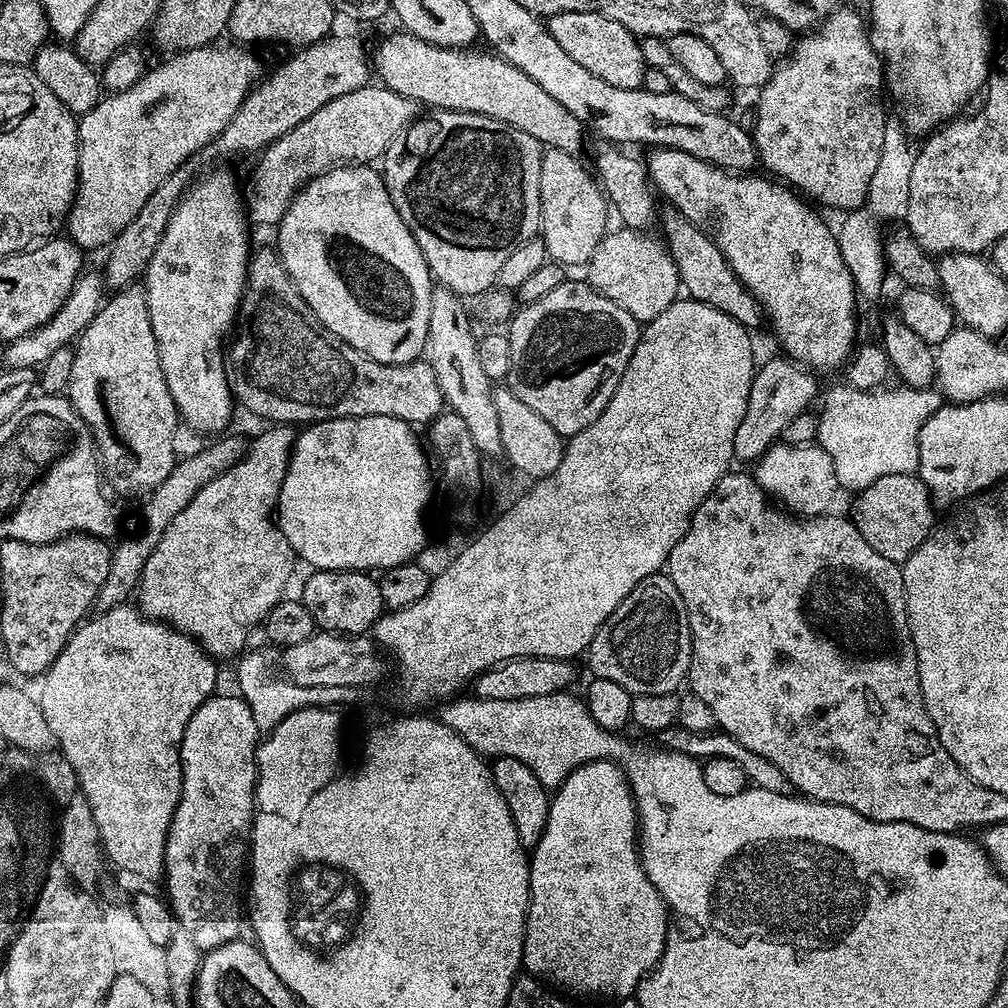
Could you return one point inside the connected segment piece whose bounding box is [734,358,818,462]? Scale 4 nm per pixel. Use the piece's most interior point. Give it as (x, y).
(781, 389)

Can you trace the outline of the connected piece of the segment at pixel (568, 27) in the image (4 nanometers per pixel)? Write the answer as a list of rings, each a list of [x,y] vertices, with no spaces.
[[[559,12],[547,17],[546,23],[558,46],[562,46],[574,62],[586,66],[590,74],[598,74],[598,78],[610,82],[610,86],[622,86],[622,90],[643,85],[646,65],[640,40],[633,32],[626,30],[622,22],[614,22],[614,18],[606,18],[600,12]]]

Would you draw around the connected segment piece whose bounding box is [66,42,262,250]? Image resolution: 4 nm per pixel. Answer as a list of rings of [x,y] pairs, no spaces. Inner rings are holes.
[[[217,42],[169,55],[165,64],[149,67],[143,78],[121,92],[105,95],[94,110],[79,117],[78,182],[76,198],[68,212],[66,232],[73,244],[81,250],[107,249],[134,214],[142,210],[146,198],[166,182],[198,150],[202,150],[234,118],[238,106],[248,97],[261,79],[260,64],[255,51],[236,42]]]

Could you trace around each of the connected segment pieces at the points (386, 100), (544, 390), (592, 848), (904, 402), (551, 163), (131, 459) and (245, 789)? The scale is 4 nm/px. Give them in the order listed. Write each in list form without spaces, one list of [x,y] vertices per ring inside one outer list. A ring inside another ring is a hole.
[[[369,83],[366,88],[359,88],[350,94],[342,94],[342,98],[334,98],[322,106],[306,122],[294,126],[286,134],[282,134],[273,144],[268,145],[259,153],[256,165],[248,176],[248,185],[242,188],[242,199],[246,205],[246,216],[253,225],[272,224],[279,225],[280,219],[286,214],[290,202],[297,192],[312,179],[313,176],[321,176],[333,166],[347,164],[349,162],[372,162],[372,159],[383,157],[384,152],[394,142],[396,136],[401,135],[404,129],[417,119],[418,104],[415,100],[406,98],[394,90],[385,88],[379,83]]]
[[[565,279],[564,283],[559,284],[554,290],[550,290],[550,294],[544,295],[543,298],[538,298],[538,302],[523,305],[511,317],[510,323],[512,325],[506,328],[506,335],[510,342],[510,370],[506,381],[507,387],[511,388],[513,394],[519,400],[526,402],[526,406],[530,406],[530,410],[534,410],[534,414],[540,415],[541,418],[546,418],[546,422],[550,422],[550,426],[554,426],[554,430],[558,430],[560,435],[565,438],[571,438],[574,434],[586,430],[586,426],[590,426],[594,422],[594,418],[598,418],[598,414],[602,414],[602,410],[610,402],[614,390],[618,390],[618,382],[622,382],[622,374],[634,354],[642,331],[641,321],[634,319],[626,310],[622,310],[622,306],[610,302],[610,298],[598,294],[592,289],[591,284],[583,279],[580,280]]]
[[[595,760],[589,764],[578,766],[555,789],[548,806],[548,817],[542,838],[531,849],[530,863],[530,890],[528,891],[528,915],[524,922],[524,963],[525,973],[531,974],[565,993],[577,992],[580,996],[601,996],[604,1000],[619,1002],[627,1000],[640,987],[640,981],[659,964],[664,947],[668,941],[670,927],[670,913],[664,900],[658,894],[654,882],[644,872],[640,865],[640,850],[638,840],[638,817],[636,815],[636,798],[632,794],[632,786],[624,776],[624,770],[619,764],[611,760]]]
[[[843,386],[836,388],[824,400],[824,409],[818,412],[819,447],[830,454],[834,462],[836,477],[840,488],[849,488],[852,494],[858,494],[870,482],[878,482],[878,478],[886,478],[886,474],[913,474],[919,466],[919,432],[929,415],[927,391],[918,388],[888,388],[881,386],[871,390]]]
[[[557,148],[540,157],[540,232],[549,261],[565,266],[587,265],[610,228],[610,205],[593,173],[580,162]]]
[[[130,283],[112,297],[109,295],[100,305],[96,317],[80,333],[74,344],[74,370],[70,370],[66,395],[92,431],[92,443],[96,445],[101,465],[120,479],[126,491],[147,494],[165,480],[170,470],[174,470],[178,459],[178,413],[162,374],[158,342],[154,342],[154,326],[150,326],[150,310],[146,306],[143,283]]]
[[[213,694],[209,696],[206,702],[202,702],[202,706],[198,706],[198,710],[194,710],[194,714],[186,726],[186,734],[182,734],[182,742],[180,743],[182,794],[180,795],[176,812],[172,815],[170,830],[168,831],[168,841],[166,842],[166,850],[164,851],[164,876],[166,877],[166,881],[168,880],[166,903],[172,909],[172,915],[176,917],[178,927],[186,930],[190,934],[191,941],[204,954],[214,951],[218,946],[226,946],[232,940],[241,939],[242,932],[240,932],[240,927],[243,924],[245,927],[246,924],[246,916],[242,911],[242,901],[246,896],[246,869],[250,864],[252,822],[258,812],[256,805],[256,749],[262,734],[254,722],[254,714],[250,714],[250,706],[246,706],[243,696],[239,694],[233,694],[233,696],[220,695]],[[183,812],[192,812],[192,828],[188,828],[187,824],[183,822]]]

